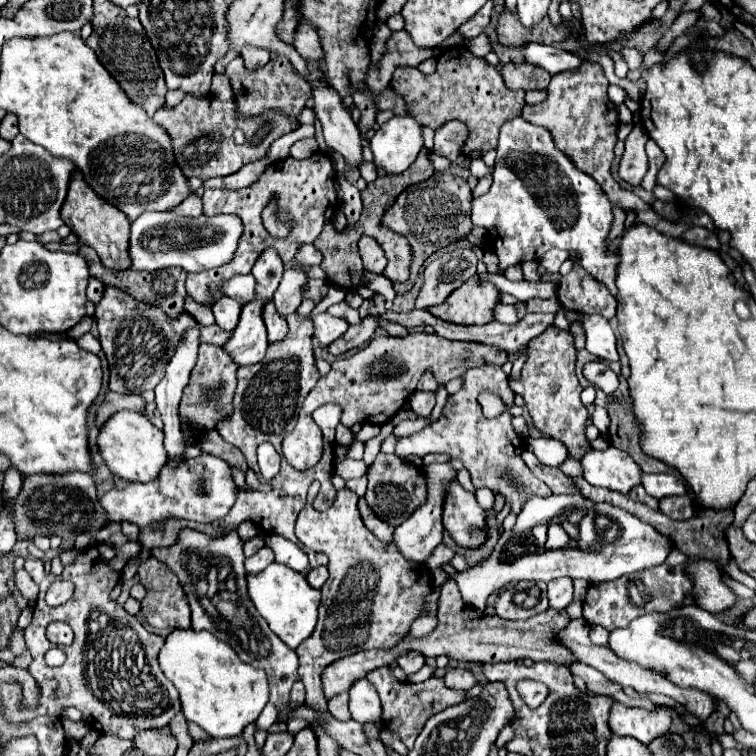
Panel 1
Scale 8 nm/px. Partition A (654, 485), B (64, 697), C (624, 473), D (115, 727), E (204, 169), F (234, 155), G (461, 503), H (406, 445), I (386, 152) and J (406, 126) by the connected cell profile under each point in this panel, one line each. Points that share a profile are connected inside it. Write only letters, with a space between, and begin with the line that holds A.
A
B D
C
E F
G
H
I J

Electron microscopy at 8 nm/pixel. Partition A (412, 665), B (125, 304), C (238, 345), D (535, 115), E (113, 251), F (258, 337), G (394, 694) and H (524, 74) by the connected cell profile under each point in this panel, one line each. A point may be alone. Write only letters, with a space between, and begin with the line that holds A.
A
B
C F
D
E
G
H

